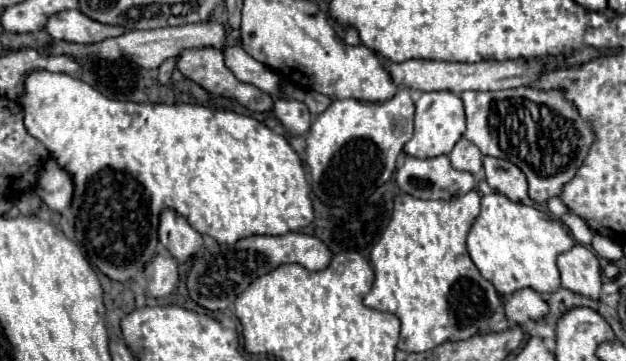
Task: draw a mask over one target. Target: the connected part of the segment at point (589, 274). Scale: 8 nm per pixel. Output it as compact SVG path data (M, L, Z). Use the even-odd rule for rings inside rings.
M574 245L570 251L558 255L558 269L564 289L580 293L588 299L600 297L600 263L590 249L586 249L584 245Z

